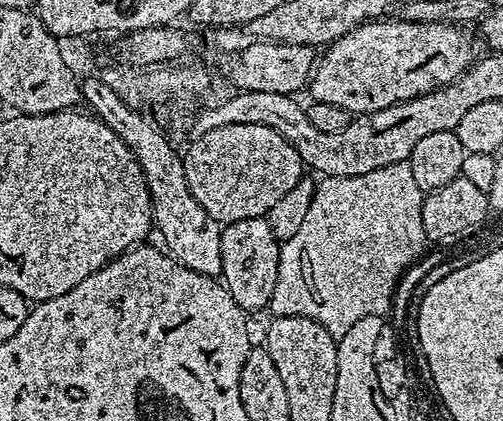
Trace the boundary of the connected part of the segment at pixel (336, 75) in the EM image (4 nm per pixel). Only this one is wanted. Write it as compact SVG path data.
M378 19L366 25L347 31L339 39L335 39L324 50L325 53L316 58L312 74L307 86L310 98L319 103L335 103L335 107L343 107L350 115L383 111L383 107L391 107L400 101L413 99L433 89L443 87L461 76L475 60L473 45L464 33L460 24L449 24L440 19L427 21L403 21L400 19Z

